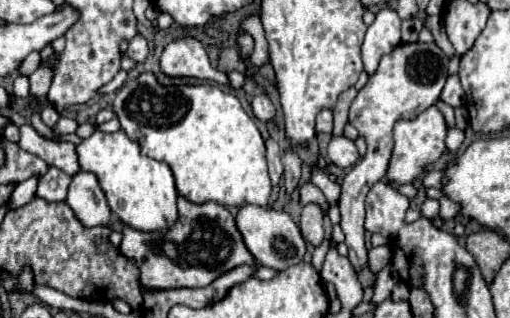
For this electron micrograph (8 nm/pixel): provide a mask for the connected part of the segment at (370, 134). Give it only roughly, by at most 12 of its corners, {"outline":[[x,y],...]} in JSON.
{"outline":[[401,43],[351,103],[367,153],[341,183],[341,229],[363,289],[365,195],[385,177],[393,125],[447,81],[435,43]]}

